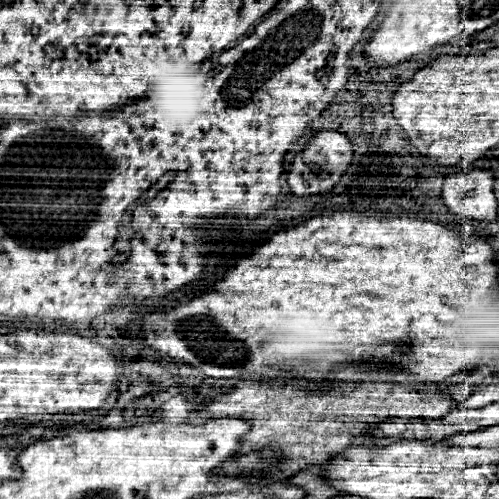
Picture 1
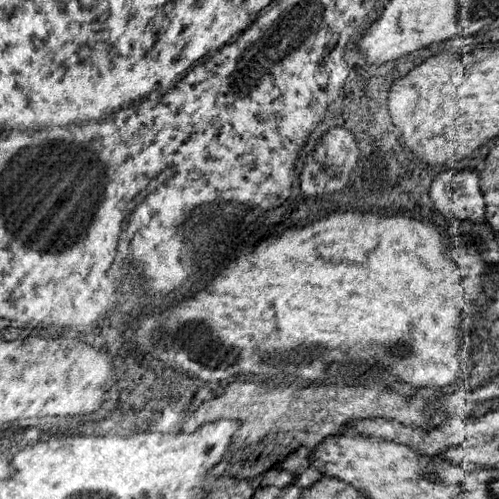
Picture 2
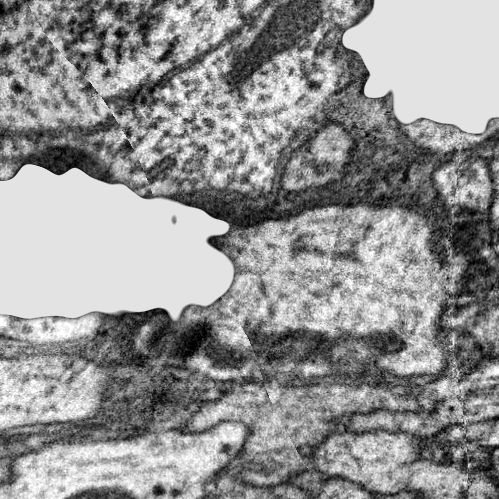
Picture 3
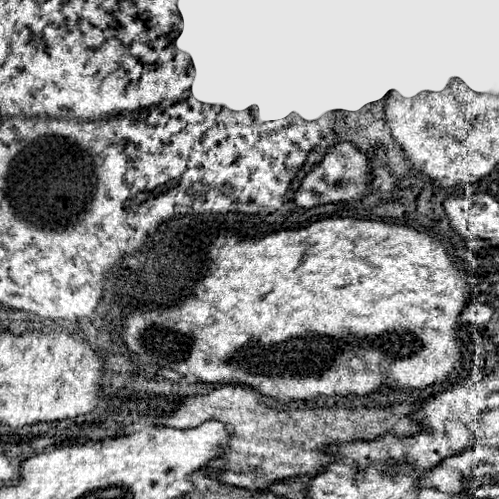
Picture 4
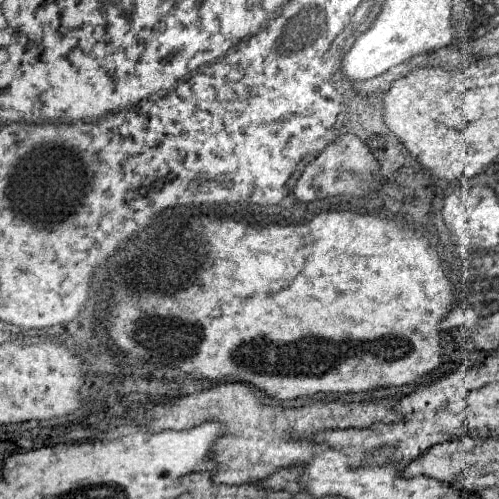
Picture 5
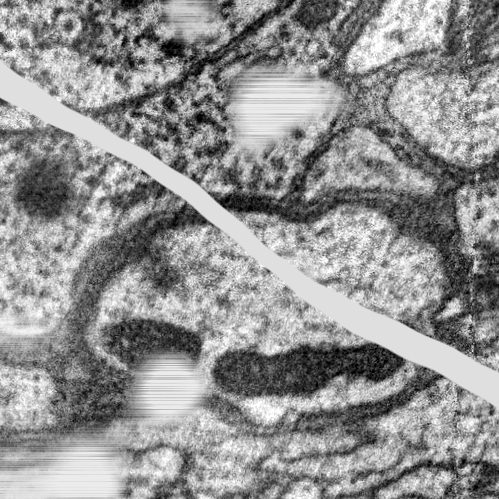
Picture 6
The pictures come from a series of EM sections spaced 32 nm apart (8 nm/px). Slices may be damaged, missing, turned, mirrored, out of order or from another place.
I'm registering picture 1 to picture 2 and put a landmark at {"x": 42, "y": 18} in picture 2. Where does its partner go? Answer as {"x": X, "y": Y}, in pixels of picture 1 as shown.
{"x": 42, "y": 8}

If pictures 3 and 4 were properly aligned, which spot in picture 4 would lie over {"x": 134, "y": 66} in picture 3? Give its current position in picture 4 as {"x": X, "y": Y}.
{"x": 157, "y": 79}

